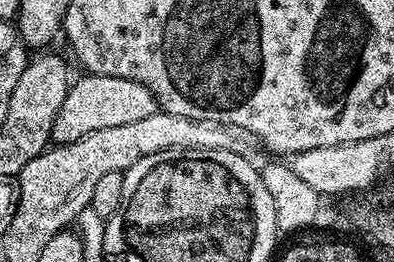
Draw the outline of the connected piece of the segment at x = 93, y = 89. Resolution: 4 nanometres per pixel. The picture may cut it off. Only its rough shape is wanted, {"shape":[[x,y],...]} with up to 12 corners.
{"shape":[[76,78],[52,140],[75,143],[159,111],[143,83]]}

